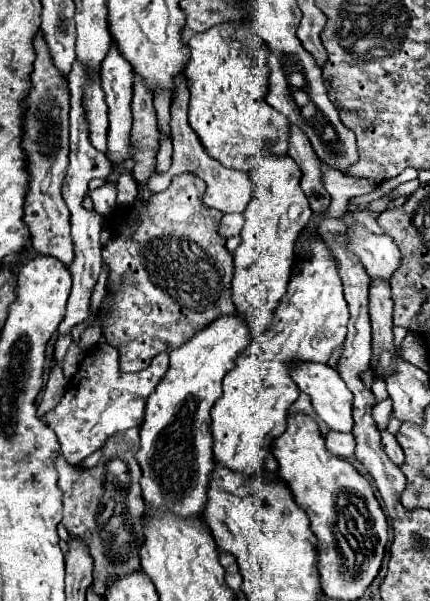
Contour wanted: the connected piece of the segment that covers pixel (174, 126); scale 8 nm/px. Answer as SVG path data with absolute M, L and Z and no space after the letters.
M183 77L177 79L177 91L175 97L171 101L171 139L173 139L173 157L171 157L171 169L164 174L154 174L150 177L146 189L152 193L158 193L169 186L171 179L179 175L179 173L193 173L199 179L205 181L207 189L205 189L205 197L203 203L207 207L215 207L221 213L243 213L247 203L251 201L251 181L249 175L243 171L235 171L235 169L227 169L223 167L219 161L211 159L205 151L203 145L199 143L199 137L195 135L195 131L191 131L189 123L187 123L187 103L189 103L189 91L187 91L187 83Z

